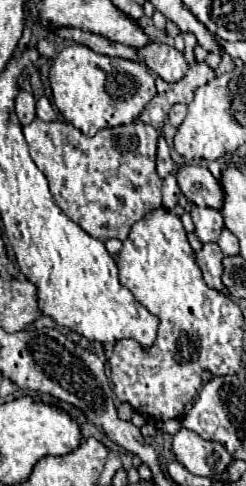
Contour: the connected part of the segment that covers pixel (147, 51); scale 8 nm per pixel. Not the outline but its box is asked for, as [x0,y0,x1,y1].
[141,43,189,81]

